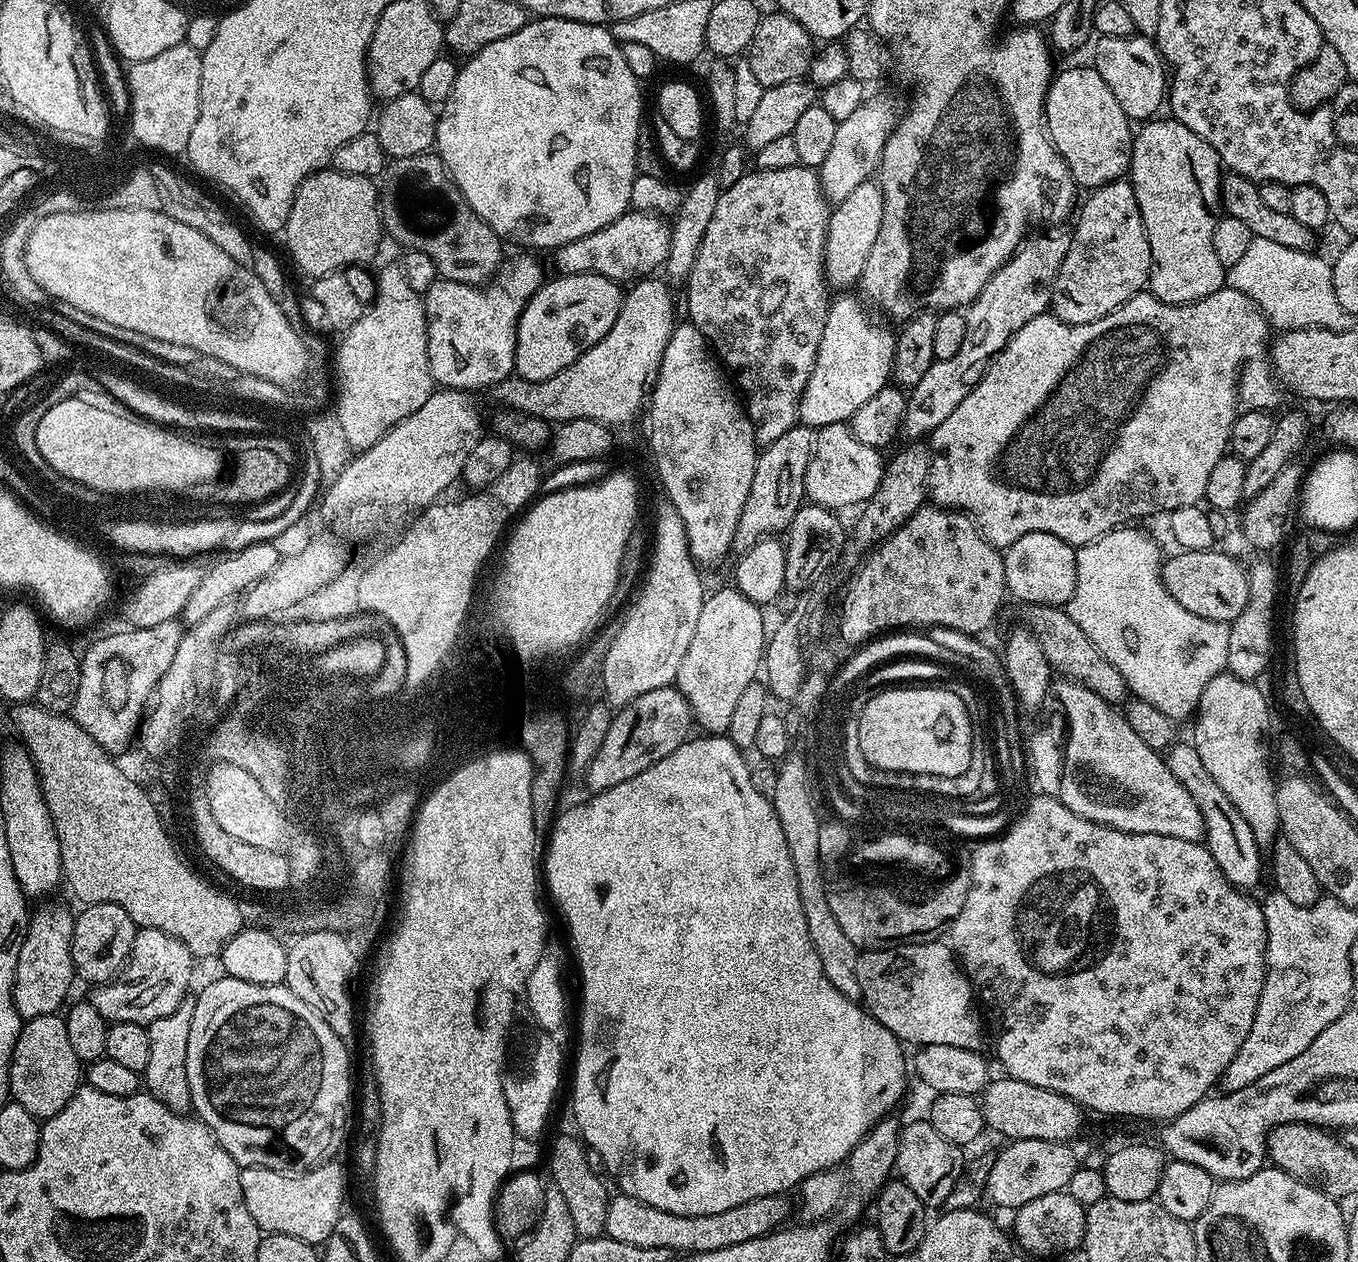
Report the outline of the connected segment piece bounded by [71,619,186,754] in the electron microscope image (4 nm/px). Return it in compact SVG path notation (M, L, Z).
M179 619L162 622L149 628L128 628L124 632L112 632L83 649L80 662L80 685L71 715L109 754L124 752L128 743L137 739L140 721L156 691L158 682L174 653L182 642L186 628Z

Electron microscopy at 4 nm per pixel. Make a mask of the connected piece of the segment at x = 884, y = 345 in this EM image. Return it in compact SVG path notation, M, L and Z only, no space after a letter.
M852 294L837 295L840 297L828 305L822 340L818 342L814 366L800 396L798 420L805 428L815 430L851 421L854 410L890 384L896 332L888 329L887 323L879 324L877 317L855 295L848 295Z

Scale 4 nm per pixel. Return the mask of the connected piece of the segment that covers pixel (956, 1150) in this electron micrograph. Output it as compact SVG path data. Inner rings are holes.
M920 1118L913 1124L905 1123L900 1129L900 1141L898 1142L898 1158L896 1159L895 1171L899 1179L904 1181L914 1194L929 1209L939 1209L950 1196L950 1190L958 1182L958 1174L962 1174L966 1163L965 1149L959 1144L950 1142L934 1130L934 1126L927 1119Z

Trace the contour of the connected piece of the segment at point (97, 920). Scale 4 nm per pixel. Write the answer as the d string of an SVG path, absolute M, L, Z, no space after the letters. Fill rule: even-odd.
M89 904L81 907L75 913L74 934L72 935L72 957L76 967L76 975L82 981L85 980L88 986L106 984L116 979L128 955L132 953L134 938L138 931L136 924L122 910L122 906L113 904Z

